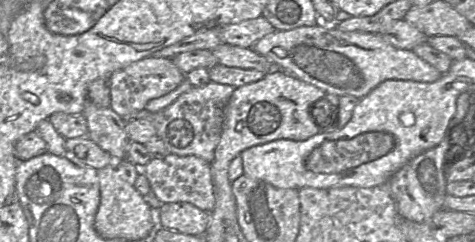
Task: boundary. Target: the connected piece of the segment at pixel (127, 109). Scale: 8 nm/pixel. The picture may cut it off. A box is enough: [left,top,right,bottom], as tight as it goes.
[109,57,185,117]

